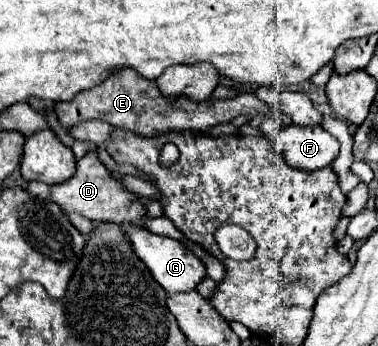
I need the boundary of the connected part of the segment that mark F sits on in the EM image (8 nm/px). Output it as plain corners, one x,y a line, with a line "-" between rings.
280,126
266,138
286,158
288,166
308,172
330,166
340,148
338,140
322,126

